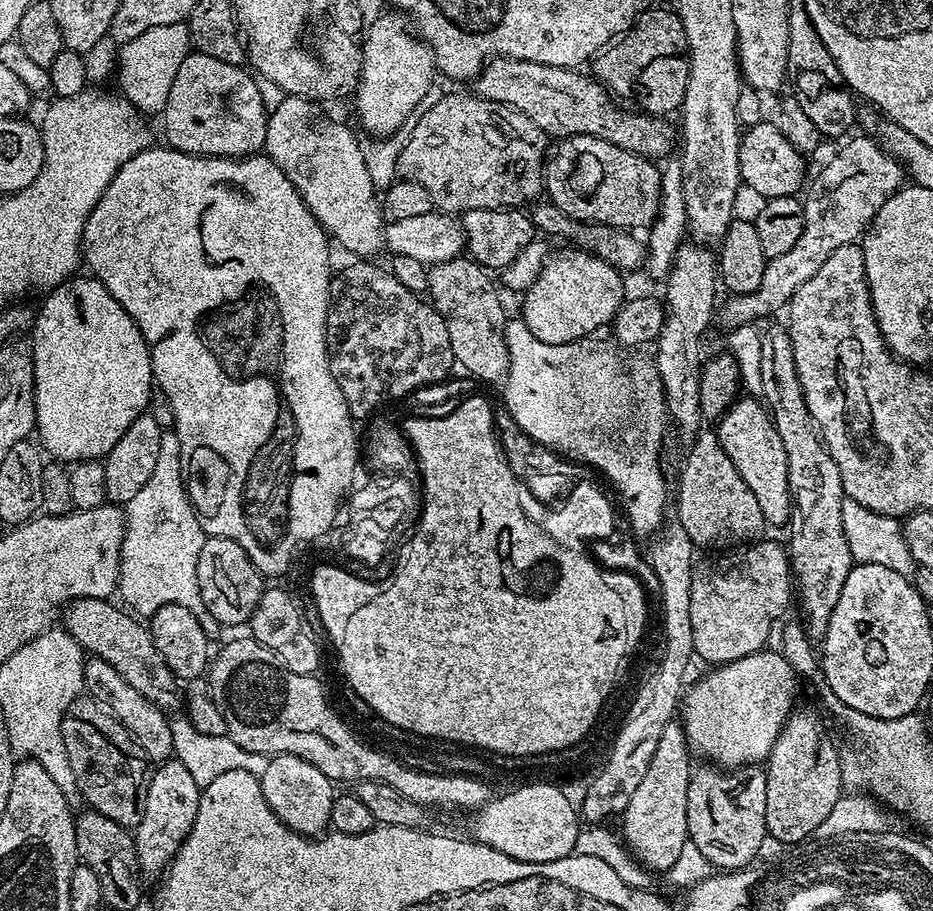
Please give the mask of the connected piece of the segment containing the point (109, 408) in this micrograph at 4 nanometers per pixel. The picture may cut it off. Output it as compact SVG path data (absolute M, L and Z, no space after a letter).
M88 274L80 275L73 275L51 289L45 295L48 297L44 305L35 309L30 325L32 398L36 403L34 432L37 437L40 435L43 451L56 462L79 462L107 456L130 424L146 412L154 396L152 359L138 326L130 314L118 306L114 294L110 294L100 280Z

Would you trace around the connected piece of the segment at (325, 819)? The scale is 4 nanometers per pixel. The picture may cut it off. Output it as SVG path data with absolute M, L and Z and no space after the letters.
M274 756L269 759L266 770L258 779L270 810L291 832L316 838L329 831L334 784L326 774L322 774L322 770L318 770L318 766L297 756Z

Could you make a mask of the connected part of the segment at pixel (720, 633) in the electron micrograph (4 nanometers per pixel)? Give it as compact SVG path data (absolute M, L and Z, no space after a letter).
M757 539L755 542L749 543L747 546L737 547L735 550L724 550L719 554L721 556L712 556L709 560L704 560L695 565L692 569L692 581L690 582L690 630L694 634L694 653L704 660L709 660L709 665L719 666L728 664L732 660L744 658L750 654L761 651L767 645L770 638L770 630L772 627L781 623L780 615L788 608L788 603L794 600L794 582L790 573L790 561L783 543L780 544L776 540Z

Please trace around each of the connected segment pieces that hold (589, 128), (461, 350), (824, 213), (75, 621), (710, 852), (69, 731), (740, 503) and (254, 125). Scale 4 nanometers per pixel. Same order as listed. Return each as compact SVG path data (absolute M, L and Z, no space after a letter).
M497 56L495 60L489 60L488 63L485 64L479 76L475 77L474 85L475 84L476 88L474 88L474 90L477 95L484 96L488 100L498 100L503 104L509 104L511 108L517 108L518 111L526 114L528 118L530 118L534 122L538 122L538 126L543 129L544 132L549 134L555 134L555 132L558 131L559 128L561 128L561 130L564 131L564 134L571 134L573 136L597 136L598 138L602 138L606 142L614 142L614 146L622 146L626 150L630 150L636 156L647 156L649 158L657 158L656 156L660 156L659 158L667 157L669 153L671 153L668 151L671 150L672 143L677 143L678 140L677 129L673 127L673 125L671 128L671 126L668 125L666 121L664 121L667 119L665 119L663 115L649 114L647 111L644 110L636 110L640 112L627 112L626 109L619 108L619 106L615 104L615 102L617 103L617 101L614 99L613 93L609 91L609 89L605 88L604 85L596 79L595 75L588 73L587 76L587 74L584 73L584 70L577 70L574 68L559 68L558 66L550 66L549 64L526 62L525 60L511 60L510 58L506 58L505 56Z
M461 254L452 260L434 264L428 268L428 290L432 307L437 308L450 330L450 346L455 363L465 368L464 372L484 380L496 380L508 370L508 347L504 345L503 327L506 323L504 308L500 305L500 296L492 285L492 280L481 265L467 255Z
M871 135L856 136L849 144L842 145L840 153L813 178L812 185L810 185L810 180L807 185L808 193L806 193L807 188L803 193L804 229L798 242L794 242L794 246L790 246L786 254L773 256L765 263L764 273L756 290L731 297L733 300L724 308L725 314L728 315L729 325L751 324L759 321L759 316L768 316L771 312L778 311L779 308L781 311L794 294L794 290L798 290L798 286L802 286L806 278L812 278L818 266L822 266L822 262L826 262L826 258L830 258L830 254L834 254L838 246L855 244L863 237L868 225L876 216L876 212L902 187L905 180L906 173L900 167L899 162L890 153L885 152Z
M82 598L63 609L63 631L69 632L85 653L104 660L132 686L163 710L181 705L180 686L176 677L160 658L149 629L131 611L115 608L111 599Z
M701 764L689 773L687 784L688 838L700 851L705 863L721 871L739 871L749 867L759 857L762 842L768 837L765 826L766 774L757 765L744 765L731 770L717 770Z
M67 708L62 718L62 742L66 746L66 758L70 758L70 770L74 770L74 778L79 795L89 809L92 809L111 821L120 823L129 830L135 829L138 822L142 822L142 814L146 806L146 794L148 793L148 781L150 779L150 761L147 756L136 760L130 752L122 750L104 730L100 730L96 724L92 724L86 718L80 718L74 710Z
M701 431L689 448L678 478L678 496L674 498L676 522L698 548L722 548L755 539L766 526L758 498L743 481L734 462L730 461L715 431Z
M189 51L182 66L178 66L178 74L174 74L174 86L170 86L170 98L166 98L162 113L167 147L191 156L223 158L243 158L263 149L269 109L264 108L264 96L259 86L242 69L240 64L218 62L218 58L210 58L210 54Z

